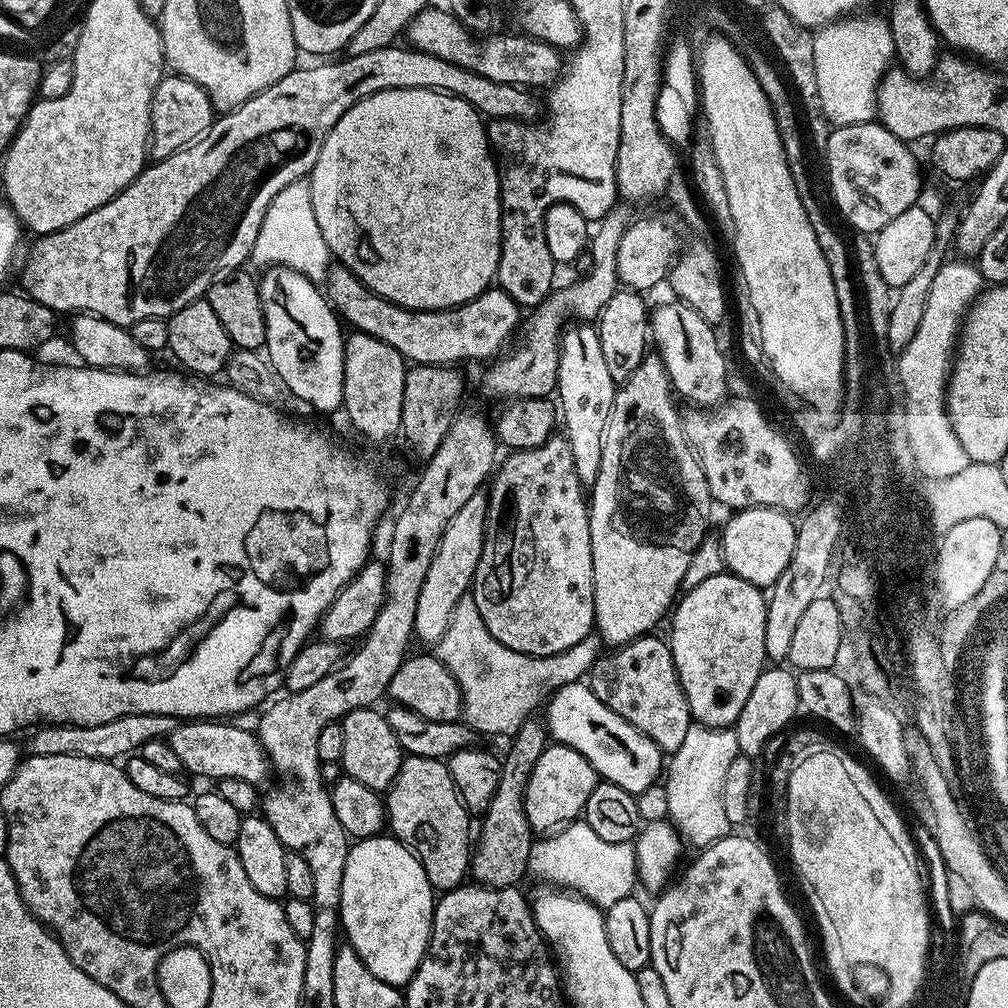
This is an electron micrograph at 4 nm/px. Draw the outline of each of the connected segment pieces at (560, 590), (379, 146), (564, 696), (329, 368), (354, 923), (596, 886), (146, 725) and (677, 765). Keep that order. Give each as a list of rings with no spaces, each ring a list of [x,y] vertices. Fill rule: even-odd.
[[[554,434],[537,448],[525,448],[513,451],[508,457],[499,461],[487,489],[488,518],[484,522],[484,545],[482,558],[476,567],[472,579],[470,599],[478,602],[478,614],[482,614],[482,622],[502,646],[510,650],[518,650],[527,656],[556,656],[559,652],[570,650],[570,646],[578,646],[582,638],[593,635],[596,619],[594,618],[594,562],[590,554],[590,518],[588,517],[589,497],[585,485],[580,483],[578,470],[574,470],[574,454],[570,454],[570,446],[563,435]]]
[[[382,90],[362,98],[326,134],[318,162],[310,173],[314,218],[318,218],[318,230],[326,238],[329,253],[344,267],[354,273],[358,279],[374,294],[384,300],[394,302],[412,312],[440,312],[443,308],[457,308],[459,304],[478,298],[488,288],[493,287],[500,261],[500,243],[502,242],[502,218],[500,207],[500,176],[496,173],[496,158],[488,142],[485,121],[470,102],[460,96],[451,96],[449,92],[434,90]]]
[[[587,683],[562,684],[547,697],[548,735],[555,743],[578,750],[594,766],[601,781],[622,786],[630,793],[646,790],[662,776],[660,747],[646,734],[642,734],[626,718],[622,718],[610,706],[606,706],[592,692]]]
[[[273,266],[258,280],[266,318],[264,348],[277,380],[316,412],[332,412],[344,403],[344,342],[342,321],[315,283],[292,268]]]
[[[381,834],[379,836],[367,836],[365,840],[356,840],[348,849],[348,857],[346,858],[346,866],[342,874],[342,894],[340,895],[340,927],[347,943],[351,944],[352,949],[358,954],[358,958],[362,958],[362,962],[366,962],[366,970],[370,970],[370,974],[374,974],[374,978],[382,978],[382,982],[394,984],[397,986],[406,986],[410,982],[410,978],[414,978],[414,974],[418,970],[418,966],[422,962],[422,958],[428,949],[428,939],[432,933],[432,910],[434,907],[434,889],[432,883],[426,878],[426,870],[420,865],[420,859],[411,852],[401,840],[397,840],[391,834]]]
[[[568,822],[561,828],[564,828],[561,830],[561,832],[553,831],[551,834],[548,834],[553,834],[553,836],[548,836],[545,838],[545,840],[537,839],[535,843],[533,843],[532,849],[530,850],[530,862],[528,863],[529,873],[531,873],[533,877],[536,875],[538,879],[544,880],[540,882],[543,882],[545,885],[559,886],[561,889],[571,890],[581,896],[585,896],[585,898],[588,899],[591,904],[595,904],[597,906],[607,906],[630,895],[630,893],[633,891],[632,884],[634,886],[637,883],[635,850],[631,843],[623,844],[622,842],[606,842],[603,838],[598,838],[598,834],[594,834],[594,830],[590,830],[590,826],[583,822]]]
[[[130,714],[122,718],[114,718],[114,722],[102,722],[102,726],[74,726],[73,724],[40,726],[31,733],[33,736],[28,740],[27,751],[34,756],[70,754],[82,758],[98,758],[116,762],[133,755],[146,742],[168,737],[177,725],[178,720],[175,716]]]
[[[693,723],[686,730],[682,746],[671,753],[669,760],[672,761],[669,764],[667,761],[663,785],[670,802],[668,820],[696,850],[703,850],[729,835],[730,825],[722,807],[722,785],[726,783],[726,770],[730,770],[730,762],[734,762],[739,752],[735,727],[708,728],[704,724]]]

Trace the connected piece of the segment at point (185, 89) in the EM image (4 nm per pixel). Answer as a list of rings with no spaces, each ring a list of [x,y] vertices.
[[[165,75],[158,82],[150,110],[150,156],[153,161],[165,160],[170,154],[181,152],[207,134],[214,123],[214,109],[206,90],[198,82],[190,82],[185,76]]]

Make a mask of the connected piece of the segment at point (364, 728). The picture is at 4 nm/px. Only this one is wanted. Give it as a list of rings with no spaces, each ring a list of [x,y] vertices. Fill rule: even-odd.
[[[375,707],[359,708],[348,712],[342,718],[342,765],[343,775],[370,786],[370,790],[383,793],[398,774],[405,753],[401,751],[394,730],[388,725],[388,717],[383,711],[376,712]]]

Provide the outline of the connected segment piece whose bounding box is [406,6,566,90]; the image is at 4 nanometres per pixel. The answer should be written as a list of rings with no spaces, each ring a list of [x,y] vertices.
[[[429,6],[408,23],[406,40],[411,47],[418,49],[419,52],[434,54],[434,58],[446,58],[446,62],[454,62],[454,66],[462,66],[466,70],[477,72],[486,78],[490,78],[490,82],[515,84],[518,88],[526,88],[529,90],[540,90],[536,88],[544,87],[544,89],[547,89],[549,86],[555,84],[565,71],[565,57],[560,57],[563,56],[561,49],[554,47],[552,44],[547,44],[541,40],[534,39],[533,36],[523,34],[515,34],[516,36],[496,36],[500,34],[488,34],[481,39],[484,41],[479,44],[479,42],[476,41],[479,39],[477,39],[469,29],[464,27],[463,22],[461,22],[457,16],[452,15],[451,11],[445,10],[443,7],[441,8],[442,9]]]

